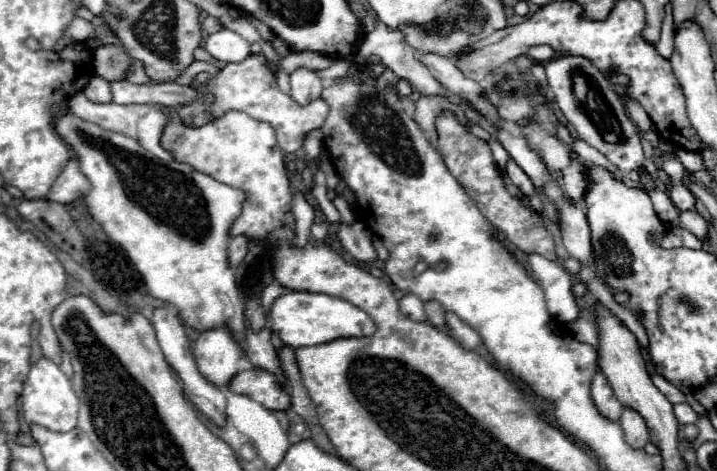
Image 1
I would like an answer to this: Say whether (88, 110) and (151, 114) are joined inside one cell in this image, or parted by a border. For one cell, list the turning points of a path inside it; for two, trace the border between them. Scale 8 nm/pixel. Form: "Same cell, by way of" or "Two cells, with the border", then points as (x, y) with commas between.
Same cell, by way of (152, 110)

